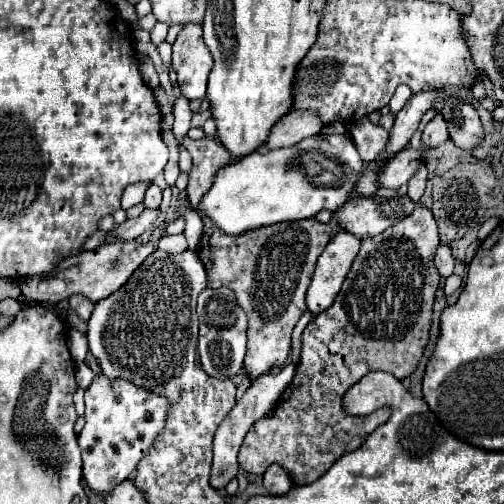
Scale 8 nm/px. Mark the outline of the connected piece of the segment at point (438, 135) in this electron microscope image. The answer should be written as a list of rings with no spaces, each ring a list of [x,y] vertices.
[[[437,114],[423,130],[423,142],[427,148],[433,148],[433,146],[439,146],[443,144],[445,140],[449,140],[449,132],[447,132],[447,122],[441,114]]]

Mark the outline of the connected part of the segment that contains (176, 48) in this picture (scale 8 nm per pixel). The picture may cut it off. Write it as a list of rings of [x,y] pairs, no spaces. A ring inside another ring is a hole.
[[[185,24],[173,44],[173,66],[183,96],[189,100],[205,98],[211,64],[213,60],[203,42],[201,24]]]

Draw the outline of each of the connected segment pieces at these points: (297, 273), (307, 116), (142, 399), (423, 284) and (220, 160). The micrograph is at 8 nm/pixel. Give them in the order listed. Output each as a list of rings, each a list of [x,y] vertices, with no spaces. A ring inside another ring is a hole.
[[[199,216],[203,220],[203,236],[197,254],[207,270],[207,286],[231,288],[239,306],[247,312],[249,328],[243,370],[247,378],[255,382],[259,376],[281,368],[291,352],[291,332],[307,310],[305,292],[315,272],[317,258],[331,240],[331,228],[311,218],[279,222],[229,236],[207,220],[207,216]]]
[[[291,110],[283,120],[275,124],[275,128],[269,134],[267,148],[283,148],[283,146],[293,146],[305,138],[317,136],[323,128],[323,122],[317,112],[307,112],[307,110]]]
[[[99,374],[85,392],[85,428],[79,434],[83,452],[83,480],[97,496],[107,498],[117,484],[127,480],[137,462],[151,450],[155,436],[163,430],[167,400],[153,392],[135,388],[123,380],[107,380]]]
[[[417,206],[415,212],[413,212],[411,216],[407,216],[407,220],[401,220],[399,224],[387,228],[383,234],[373,236],[373,238],[367,238],[367,240],[361,240],[361,250],[359,250],[359,254],[357,254],[357,258],[355,258],[355,262],[353,262],[353,266],[351,266],[351,272],[347,274],[347,278],[345,278],[345,282],[343,282],[343,288],[341,288],[339,296],[335,298],[333,306],[327,308],[325,312],[321,312],[321,316],[319,316],[317,320],[311,320],[311,322],[307,324],[305,332],[303,332],[301,360],[299,360],[297,374],[295,374],[293,382],[291,382],[289,388],[281,394],[279,404],[277,404],[277,408],[271,412],[271,416],[255,422],[253,428],[251,428],[251,432],[245,436],[245,442],[243,442],[241,452],[239,452],[239,464],[241,464],[243,470],[247,470],[247,472],[251,472],[251,474],[263,474],[263,472],[269,468],[269,464],[275,462],[275,464],[283,466],[283,470],[285,470],[285,472],[289,474],[289,478],[293,480],[293,486],[311,484],[311,482],[315,482],[317,478],[321,478],[321,476],[333,466],[335,460],[339,460],[339,458],[341,458],[343,454],[347,454],[347,452],[357,450],[357,448],[363,444],[363,442],[361,442],[363,438],[367,438],[377,426],[381,426],[381,424],[385,424],[385,422],[389,420],[391,410],[387,410],[387,408],[381,408],[381,410],[377,410],[377,412],[373,412],[373,414],[369,414],[369,416],[351,416],[351,414],[347,414],[347,412],[341,408],[341,400],[343,400],[345,392],[347,392],[353,384],[357,384],[357,380],[361,380],[367,372],[383,370],[383,372],[391,372],[395,378],[407,378],[407,376],[411,376],[411,374],[415,372],[415,368],[419,366],[419,360],[423,358],[425,346],[427,346],[427,342],[429,342],[429,330],[431,330],[431,318],[433,318],[433,302],[435,302],[435,292],[437,292],[437,286],[439,286],[439,280],[441,280],[441,276],[439,276],[439,272],[435,272],[435,264],[433,264],[433,256],[435,256],[437,246],[439,246],[439,232],[437,232],[435,218],[433,218],[431,212],[429,212],[427,208],[423,208],[423,206]]]
[[[201,138],[201,140],[183,140],[185,148],[191,152],[193,156],[193,170],[189,176],[189,202],[193,204],[195,210],[199,210],[199,202],[201,196],[211,188],[215,174],[225,168],[225,162],[231,160],[229,152],[215,140],[209,138]]]

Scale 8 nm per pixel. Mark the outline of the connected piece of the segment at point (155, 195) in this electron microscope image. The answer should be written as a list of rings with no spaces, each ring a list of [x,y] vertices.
[[[151,186],[145,194],[145,200],[143,200],[143,206],[145,208],[159,208],[161,206],[161,188],[159,186]]]

